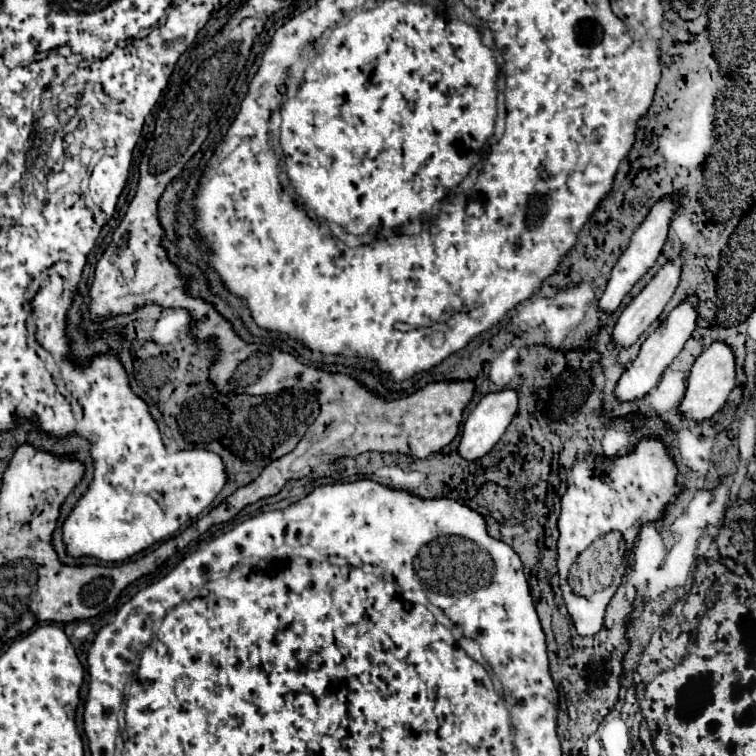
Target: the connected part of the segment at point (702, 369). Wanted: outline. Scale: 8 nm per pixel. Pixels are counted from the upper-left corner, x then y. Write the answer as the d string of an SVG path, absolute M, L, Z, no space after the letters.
M712 343L706 351L702 351L702 355L692 365L688 377L688 389L680 405L680 411L696 421L712 417L726 403L734 385L736 385L736 357L732 347L726 347L726 343Z

